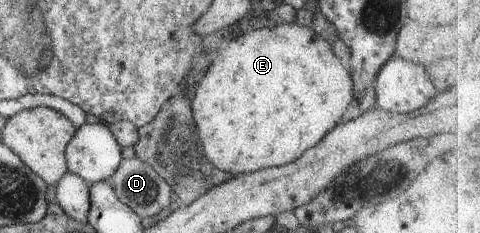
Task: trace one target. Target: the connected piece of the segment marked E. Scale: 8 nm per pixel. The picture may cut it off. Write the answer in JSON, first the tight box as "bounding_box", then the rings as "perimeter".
{"bounding_box":[190,21,354,177],"perimeter":[[[296,21],[292,23],[278,24],[273,28],[260,28],[248,31],[237,36],[221,47],[216,56],[212,58],[206,74],[198,81],[198,86],[190,100],[190,108],[196,128],[196,132],[202,144],[205,158],[215,168],[228,172],[234,177],[240,174],[257,172],[261,169],[282,167],[299,160],[310,148],[313,148],[324,139],[324,136],[338,126],[342,116],[346,113],[348,105],[354,100],[354,86],[349,70],[335,56],[333,46],[323,40],[311,26],[301,26]]]}

